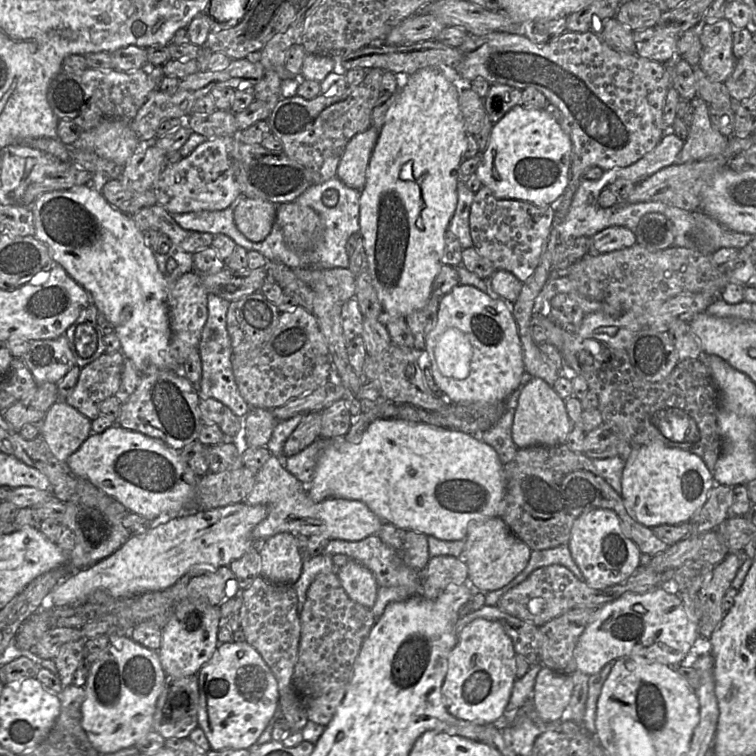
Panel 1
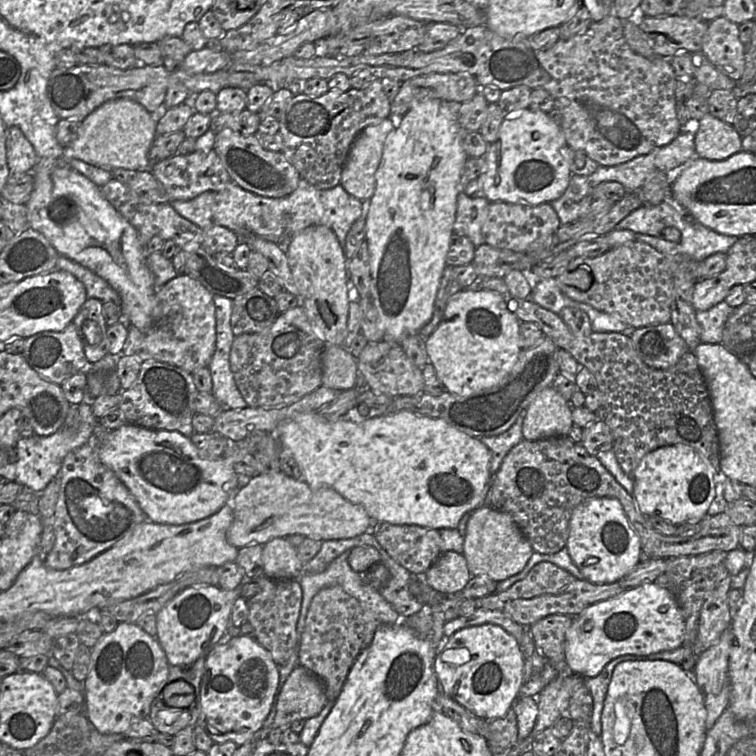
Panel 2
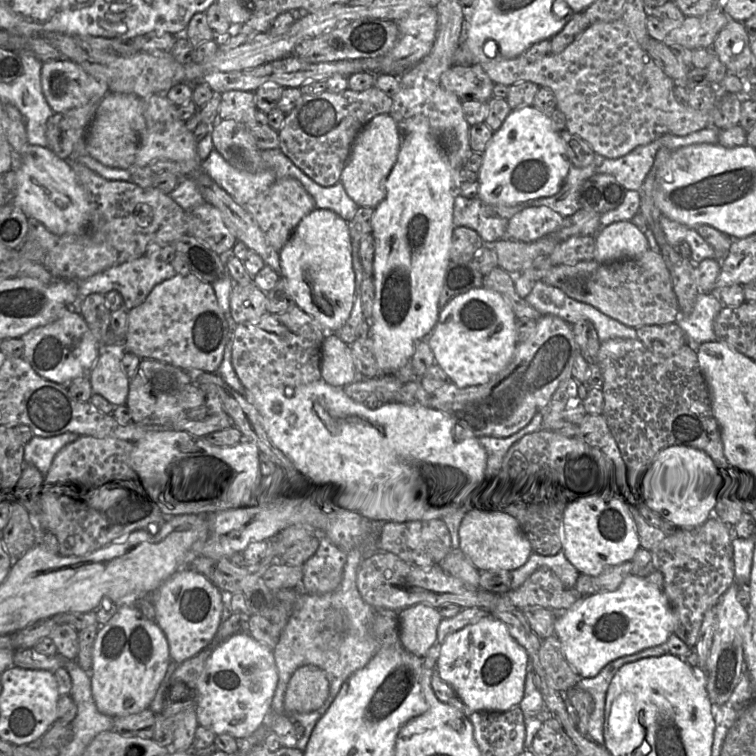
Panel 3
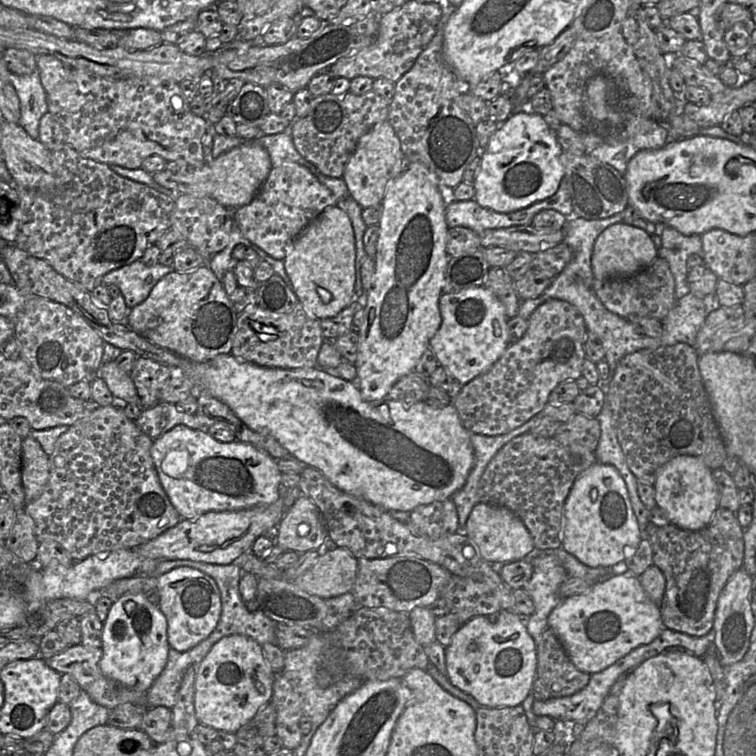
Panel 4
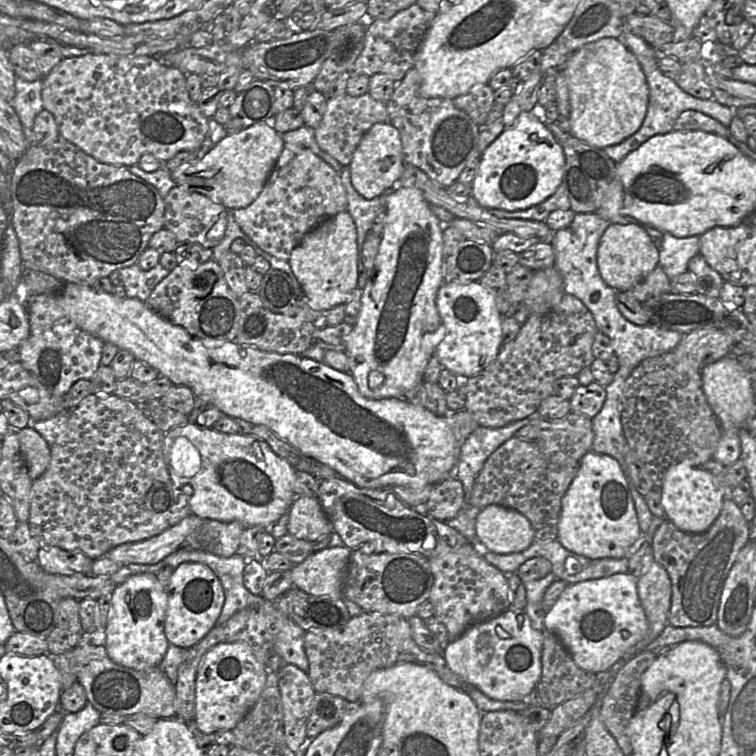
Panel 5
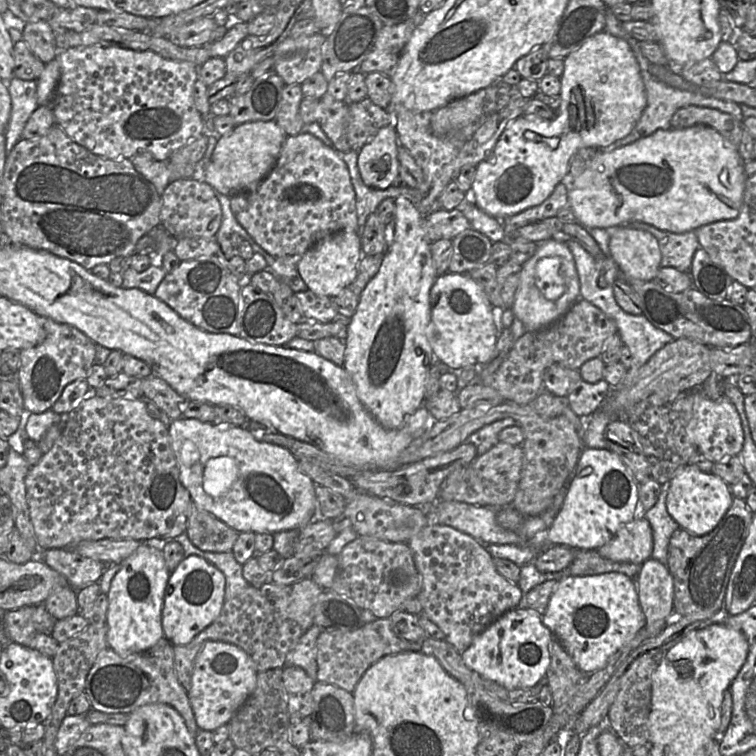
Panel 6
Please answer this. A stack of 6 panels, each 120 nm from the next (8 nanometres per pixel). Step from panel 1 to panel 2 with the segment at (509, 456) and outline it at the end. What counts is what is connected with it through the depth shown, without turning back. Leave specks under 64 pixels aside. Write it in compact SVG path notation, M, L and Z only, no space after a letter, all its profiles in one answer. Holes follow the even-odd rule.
M525 411L520 413L515 423L505 432L496 436L477 437L492 453L490 462L491 477L498 471L504 457L508 452L523 439L522 425Z

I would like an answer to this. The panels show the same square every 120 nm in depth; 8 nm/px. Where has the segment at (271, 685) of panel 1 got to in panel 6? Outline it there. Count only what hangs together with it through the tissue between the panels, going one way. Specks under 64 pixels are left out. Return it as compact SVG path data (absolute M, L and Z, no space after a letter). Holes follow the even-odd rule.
M207 641L196 657L188 692L198 727L213 731L228 724L254 692L258 673L253 659L241 647L224 641Z

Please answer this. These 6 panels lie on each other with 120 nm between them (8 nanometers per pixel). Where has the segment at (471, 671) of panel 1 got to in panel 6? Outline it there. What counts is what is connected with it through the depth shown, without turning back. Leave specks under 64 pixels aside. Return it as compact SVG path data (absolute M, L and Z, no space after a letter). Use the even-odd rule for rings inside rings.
M516 607L478 634L461 657L465 665L482 679L492 680L507 689L530 688L546 674L550 663L549 644L553 637L537 612Z

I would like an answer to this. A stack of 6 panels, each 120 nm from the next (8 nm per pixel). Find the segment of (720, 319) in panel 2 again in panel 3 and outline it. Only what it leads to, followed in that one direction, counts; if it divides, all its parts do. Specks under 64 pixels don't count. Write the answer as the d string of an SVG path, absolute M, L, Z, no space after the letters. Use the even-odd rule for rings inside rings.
M718 290L709 294L698 293L694 307L688 315L678 312L675 323L684 331L686 345L695 351L700 344L716 340L713 322L723 307L717 292Z

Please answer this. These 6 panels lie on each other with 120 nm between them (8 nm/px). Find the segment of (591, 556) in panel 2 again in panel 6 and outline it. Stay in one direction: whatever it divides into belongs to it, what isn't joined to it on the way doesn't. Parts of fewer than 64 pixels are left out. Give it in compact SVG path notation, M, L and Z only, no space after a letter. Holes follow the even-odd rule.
M583 445L560 511L552 525L546 530L546 540L548 542L545 544L563 545L574 550L598 550L608 543L623 525L634 519L634 511L638 500L639 484L619 456L608 449L594 449Z

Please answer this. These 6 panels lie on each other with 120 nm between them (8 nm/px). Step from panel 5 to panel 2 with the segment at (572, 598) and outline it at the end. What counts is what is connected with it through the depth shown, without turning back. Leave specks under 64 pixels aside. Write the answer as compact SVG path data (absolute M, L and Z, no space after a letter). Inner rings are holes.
M645 583L630 589L626 589L618 596L590 605L581 614L572 617L573 617L572 624L566 632L565 662L567 664L568 670L572 674L580 676L582 678L592 678L597 676L606 666L606 664L608 664L610 661L612 661L613 659L619 656L624 656L624 655L649 656L663 651L671 651L684 645L685 621L681 609L677 603L677 600L670 589L662 587L656 583Z

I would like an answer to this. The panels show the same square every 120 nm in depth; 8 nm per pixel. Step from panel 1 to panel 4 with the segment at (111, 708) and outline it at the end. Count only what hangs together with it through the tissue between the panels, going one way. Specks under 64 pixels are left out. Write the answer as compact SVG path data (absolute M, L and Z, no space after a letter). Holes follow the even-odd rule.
M125 594L112 604L103 623L101 642L101 672L129 689L146 693L167 663L170 646L166 617L145 594Z

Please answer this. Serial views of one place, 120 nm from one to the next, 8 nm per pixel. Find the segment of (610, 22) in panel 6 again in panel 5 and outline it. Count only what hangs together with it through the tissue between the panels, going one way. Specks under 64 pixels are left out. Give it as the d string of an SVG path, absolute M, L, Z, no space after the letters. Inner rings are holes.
M625 22L624 31L618 39L620 39L628 47L628 49L636 56L642 68L649 89L649 104L646 116L640 128L633 135L631 135L621 143L606 147L604 149L605 153L615 163L621 162L630 152L637 149L650 137L657 134L666 134L672 131L676 119L682 112L686 110L696 110L702 112L705 115L708 115L711 118L718 120L726 127L729 126L733 117L736 115L733 108L722 105L713 98L701 99L684 92L678 86L676 81L665 76L660 71L657 64L656 50L649 46L648 43L642 37L633 34L628 28L626 28Z

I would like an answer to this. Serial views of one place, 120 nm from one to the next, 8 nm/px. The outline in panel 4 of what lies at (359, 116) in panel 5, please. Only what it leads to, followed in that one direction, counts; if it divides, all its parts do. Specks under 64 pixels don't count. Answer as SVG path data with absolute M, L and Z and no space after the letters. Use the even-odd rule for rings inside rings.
M373 90L355 95L350 91L344 95L332 93L315 96L307 115L291 124L291 135L298 153L325 176L341 178L346 163L354 152L359 139L376 123L388 119L389 100Z

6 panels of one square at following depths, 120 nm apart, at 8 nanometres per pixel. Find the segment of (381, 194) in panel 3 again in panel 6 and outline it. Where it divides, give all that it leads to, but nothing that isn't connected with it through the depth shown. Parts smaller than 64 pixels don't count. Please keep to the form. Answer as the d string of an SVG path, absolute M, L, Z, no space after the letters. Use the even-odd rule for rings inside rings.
M391 126L381 128L359 151L358 168L363 183L384 190L393 185L398 172L398 135Z

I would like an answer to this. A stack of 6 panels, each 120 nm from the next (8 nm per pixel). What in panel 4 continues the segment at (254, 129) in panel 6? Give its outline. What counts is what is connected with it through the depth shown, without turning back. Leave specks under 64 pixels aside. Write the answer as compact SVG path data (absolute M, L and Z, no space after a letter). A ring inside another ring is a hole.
M249 141L237 146L216 159L206 162L198 169L188 169L183 173L162 170L152 174L154 181L181 194L209 197L220 205L235 210L249 204L267 179L272 169L268 151L261 145Z

